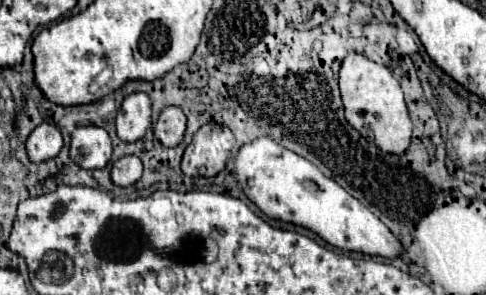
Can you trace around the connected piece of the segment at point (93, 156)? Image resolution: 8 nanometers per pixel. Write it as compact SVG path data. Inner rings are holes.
M78 125L72 131L70 157L82 169L104 167L112 157L112 141L104 127L96 125Z

